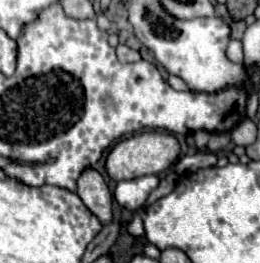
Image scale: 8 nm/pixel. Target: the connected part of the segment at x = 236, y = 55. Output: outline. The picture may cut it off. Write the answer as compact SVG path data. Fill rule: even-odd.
M231 39L231 41L229 41L229 47L227 47L227 57L229 57L233 63L241 63L241 61L243 61L241 41L235 41L235 39Z

